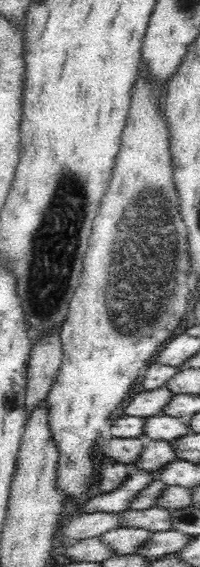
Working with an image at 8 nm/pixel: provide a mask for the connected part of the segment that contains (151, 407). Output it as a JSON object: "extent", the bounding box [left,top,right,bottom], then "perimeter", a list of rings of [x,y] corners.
{"extent":[122,387,174,418],"perimeter":[[[167,387],[139,392],[123,408],[122,415],[151,418],[163,413],[163,408],[173,400],[174,394]]]}

